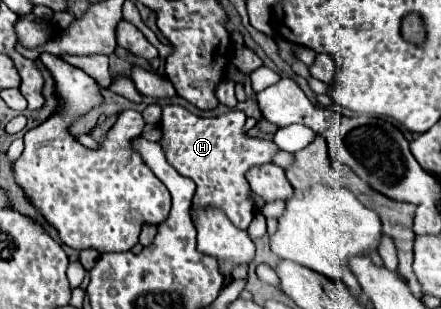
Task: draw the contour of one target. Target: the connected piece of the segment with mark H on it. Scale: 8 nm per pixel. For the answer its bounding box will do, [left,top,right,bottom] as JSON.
[159,104,281,230]

